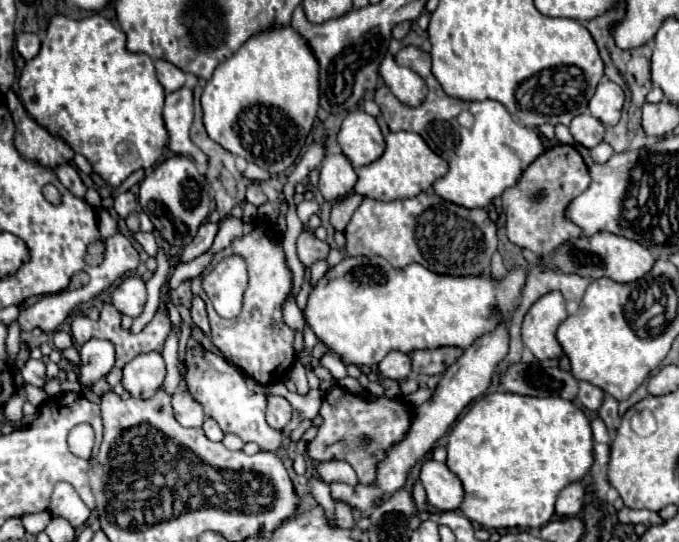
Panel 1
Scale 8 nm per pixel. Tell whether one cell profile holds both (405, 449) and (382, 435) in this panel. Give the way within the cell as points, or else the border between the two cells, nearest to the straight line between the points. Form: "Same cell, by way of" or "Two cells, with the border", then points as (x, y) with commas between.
Two cells, with the border (359, 481), (371, 484), (375, 480), (378, 462), (384, 459), (386, 450), (390, 446), (404, 438), (406, 432), (410, 429), (412, 414)

